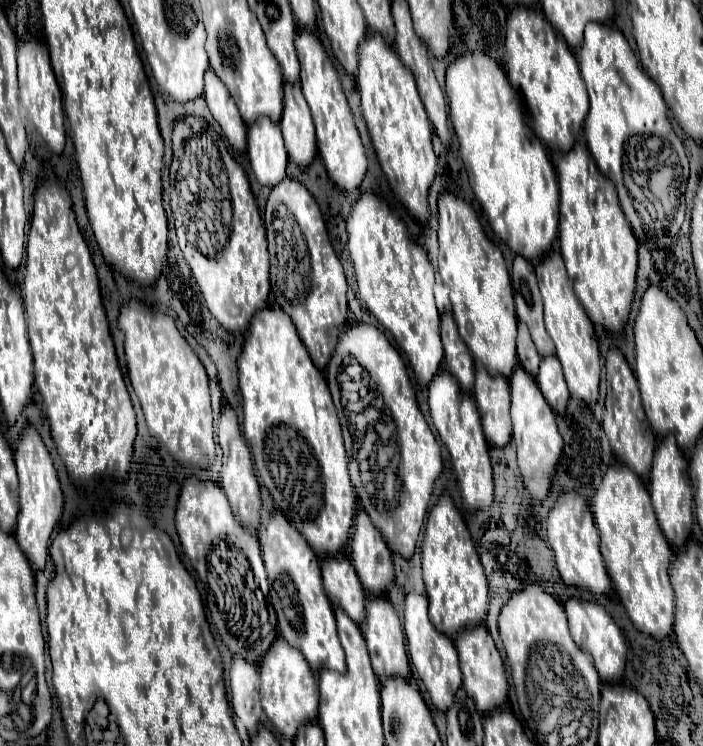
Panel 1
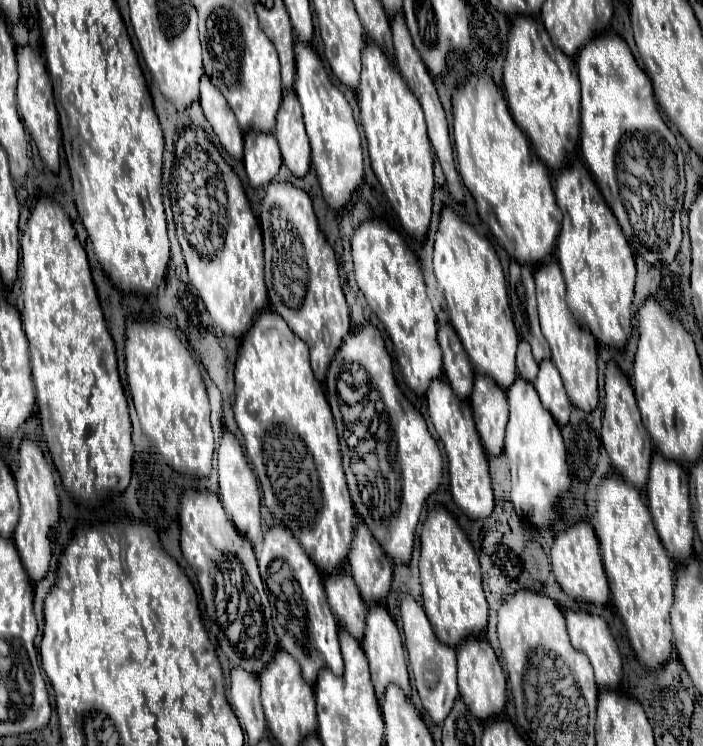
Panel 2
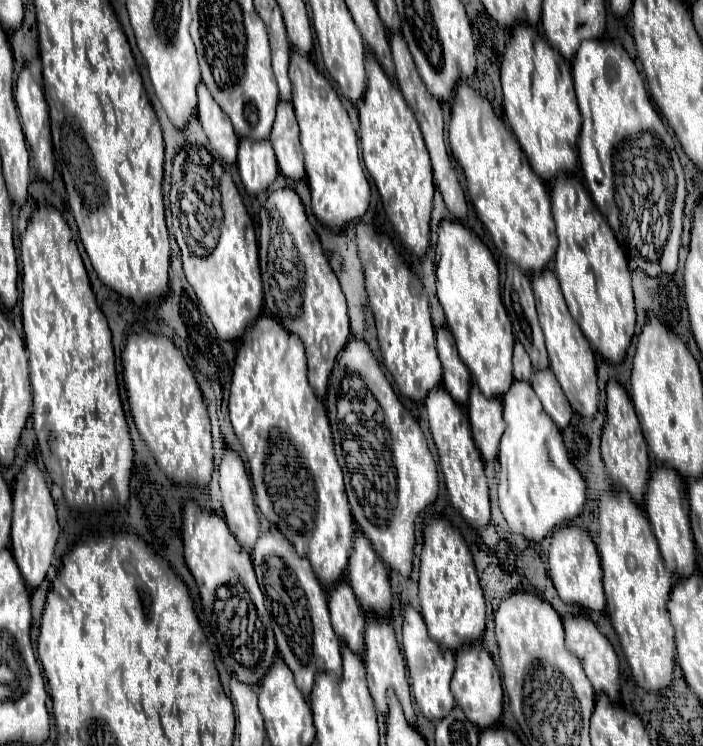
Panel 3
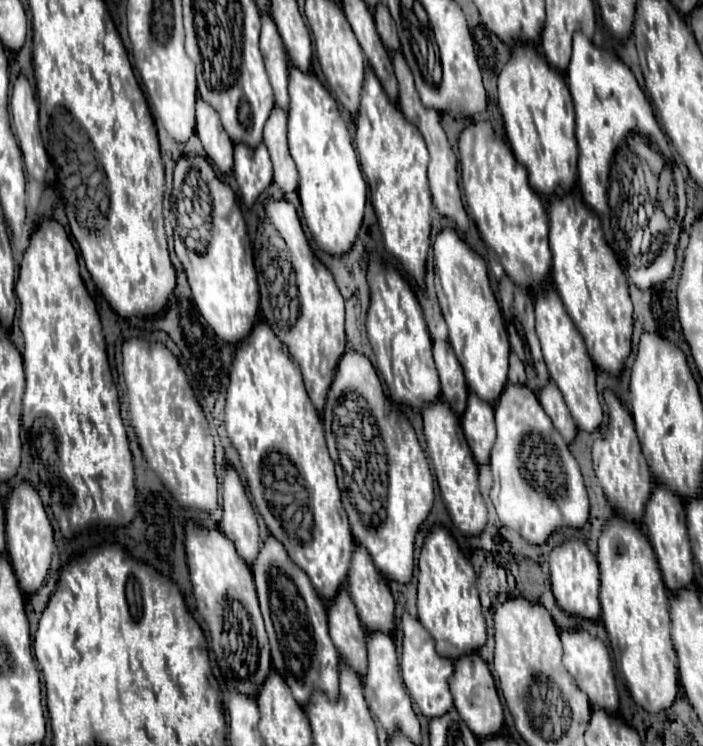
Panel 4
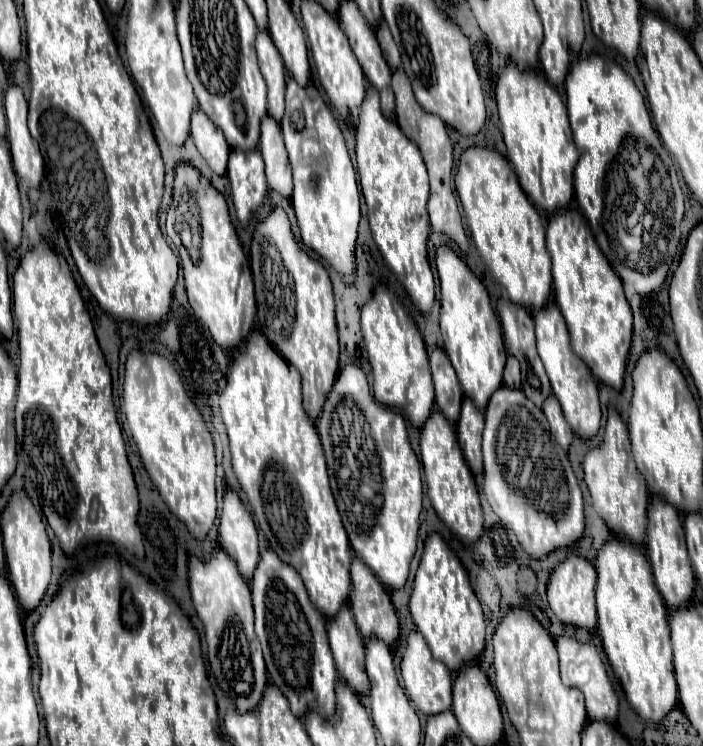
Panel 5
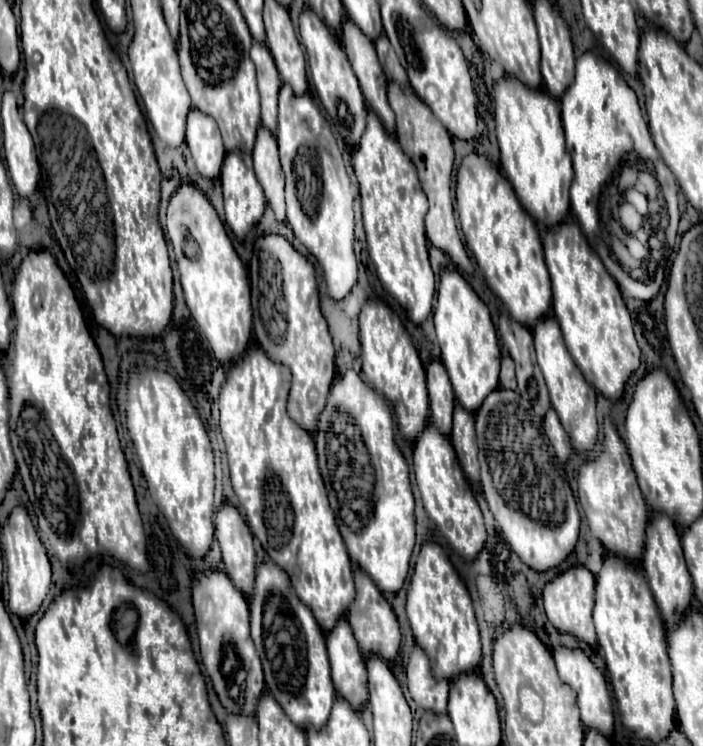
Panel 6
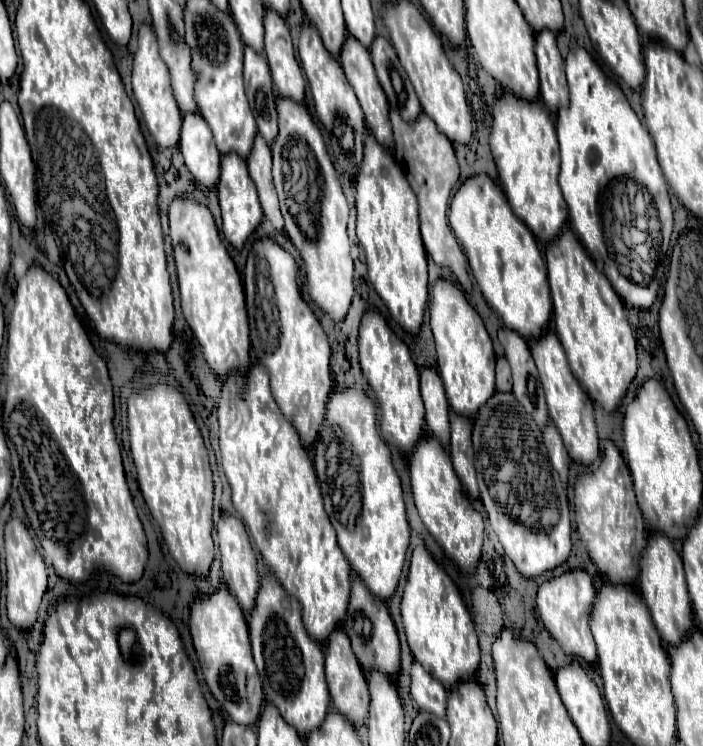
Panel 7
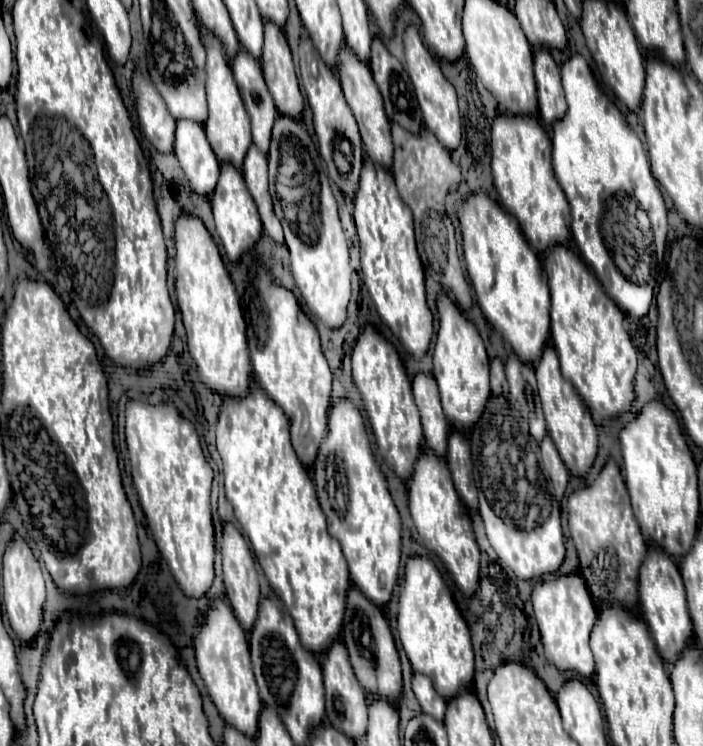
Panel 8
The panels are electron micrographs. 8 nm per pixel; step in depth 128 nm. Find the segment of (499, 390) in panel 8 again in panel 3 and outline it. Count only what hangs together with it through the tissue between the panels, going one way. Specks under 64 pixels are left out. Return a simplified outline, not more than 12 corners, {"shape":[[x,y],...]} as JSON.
{"shape":[[520,342],[514,346],[514,380],[530,382],[532,360]]}

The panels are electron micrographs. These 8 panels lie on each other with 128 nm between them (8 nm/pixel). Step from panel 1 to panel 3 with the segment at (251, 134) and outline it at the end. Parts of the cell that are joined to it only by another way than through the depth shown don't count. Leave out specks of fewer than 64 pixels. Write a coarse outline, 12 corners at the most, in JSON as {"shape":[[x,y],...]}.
{"shape":[[240,140],[238,170],[248,194],[278,176],[268,140]]}

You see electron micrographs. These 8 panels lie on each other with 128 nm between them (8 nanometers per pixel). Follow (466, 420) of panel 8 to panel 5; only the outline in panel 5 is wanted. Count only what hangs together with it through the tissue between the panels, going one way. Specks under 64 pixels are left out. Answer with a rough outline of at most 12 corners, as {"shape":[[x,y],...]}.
{"shape":[[436,250],[440,330],[480,410],[502,386],[502,326],[486,286]]}

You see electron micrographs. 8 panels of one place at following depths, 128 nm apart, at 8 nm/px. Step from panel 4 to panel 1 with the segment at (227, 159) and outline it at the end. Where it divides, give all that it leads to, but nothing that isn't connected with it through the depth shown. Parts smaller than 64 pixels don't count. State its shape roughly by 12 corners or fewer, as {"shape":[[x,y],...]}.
{"shape":[[206,70],[204,98],[232,148],[246,148],[246,124],[234,98]]}

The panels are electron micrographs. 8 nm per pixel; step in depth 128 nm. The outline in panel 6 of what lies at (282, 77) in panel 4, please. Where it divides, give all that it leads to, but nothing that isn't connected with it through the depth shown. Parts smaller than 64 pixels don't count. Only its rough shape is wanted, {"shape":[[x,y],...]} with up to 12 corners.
{"shape":[[264,44],[250,58],[258,72],[262,124],[274,134],[282,80]]}

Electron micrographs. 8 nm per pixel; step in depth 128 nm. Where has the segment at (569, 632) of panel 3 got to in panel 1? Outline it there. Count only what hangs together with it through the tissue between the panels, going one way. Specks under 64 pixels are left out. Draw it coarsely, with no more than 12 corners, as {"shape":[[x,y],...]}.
{"shape":[[598,602],[564,604],[574,642],[604,682],[624,676],[626,640]]}

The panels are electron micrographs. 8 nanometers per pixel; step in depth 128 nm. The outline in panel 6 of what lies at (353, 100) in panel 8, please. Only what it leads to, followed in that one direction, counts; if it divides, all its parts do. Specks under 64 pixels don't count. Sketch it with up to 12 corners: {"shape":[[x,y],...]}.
{"shape":[[348,16],[342,46],[368,106],[394,134],[388,80],[374,42]]}

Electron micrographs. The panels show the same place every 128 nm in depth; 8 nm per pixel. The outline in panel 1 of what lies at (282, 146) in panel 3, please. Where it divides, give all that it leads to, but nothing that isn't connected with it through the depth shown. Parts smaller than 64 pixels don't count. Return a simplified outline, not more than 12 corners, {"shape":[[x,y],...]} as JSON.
{"shape":[[284,84],[280,128],[290,160],[308,166],[316,128],[300,84]]}

